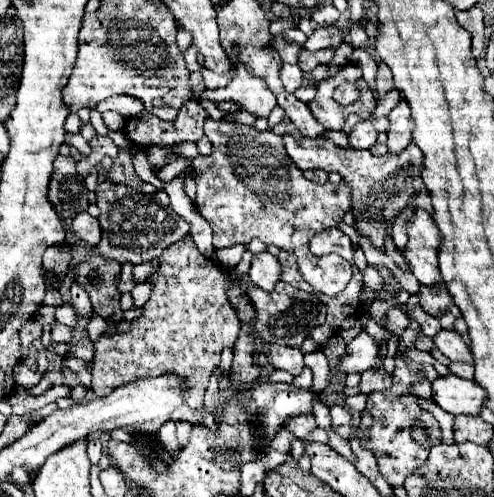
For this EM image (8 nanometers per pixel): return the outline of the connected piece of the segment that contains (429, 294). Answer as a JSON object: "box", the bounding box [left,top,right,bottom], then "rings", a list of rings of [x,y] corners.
{"box":[420,285,452,317],"rings":[[[438,285],[438,287],[420,287],[420,305],[426,313],[430,313],[432,317],[442,317],[452,305],[452,297],[448,295],[448,291],[444,291],[444,285]]]}

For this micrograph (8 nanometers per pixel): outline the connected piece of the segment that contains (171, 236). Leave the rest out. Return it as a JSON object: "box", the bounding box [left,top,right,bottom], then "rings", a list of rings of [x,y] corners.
{"box":[96,181,188,265],"rings":[[[104,181],[98,185],[96,195],[100,209],[98,221],[102,225],[102,241],[98,243],[98,249],[108,259],[114,259],[118,263],[130,261],[138,265],[160,257],[168,245],[180,241],[182,235],[188,233],[188,223],[172,211],[166,191],[154,191],[150,195],[144,195],[126,185],[114,185]]]}

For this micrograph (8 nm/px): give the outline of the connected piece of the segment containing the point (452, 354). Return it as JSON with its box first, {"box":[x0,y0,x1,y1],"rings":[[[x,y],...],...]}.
{"box":[436,329,472,363],"rings":[[[442,329],[436,337],[436,347],[450,359],[450,361],[460,361],[460,363],[472,363],[472,351],[470,347],[462,341],[458,331],[446,331]]]}

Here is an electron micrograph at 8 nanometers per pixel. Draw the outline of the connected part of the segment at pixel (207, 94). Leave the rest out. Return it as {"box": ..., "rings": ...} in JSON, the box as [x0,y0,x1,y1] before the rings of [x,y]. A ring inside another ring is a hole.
{"box":[200,65,276,119],"rings":[[[242,65],[238,67],[236,77],[224,89],[202,91],[200,95],[202,99],[214,101],[214,103],[232,101],[240,109],[248,111],[250,115],[264,117],[264,119],[268,119],[268,115],[276,107],[276,97],[268,91],[268,85],[264,83],[264,79],[250,75]]]}

